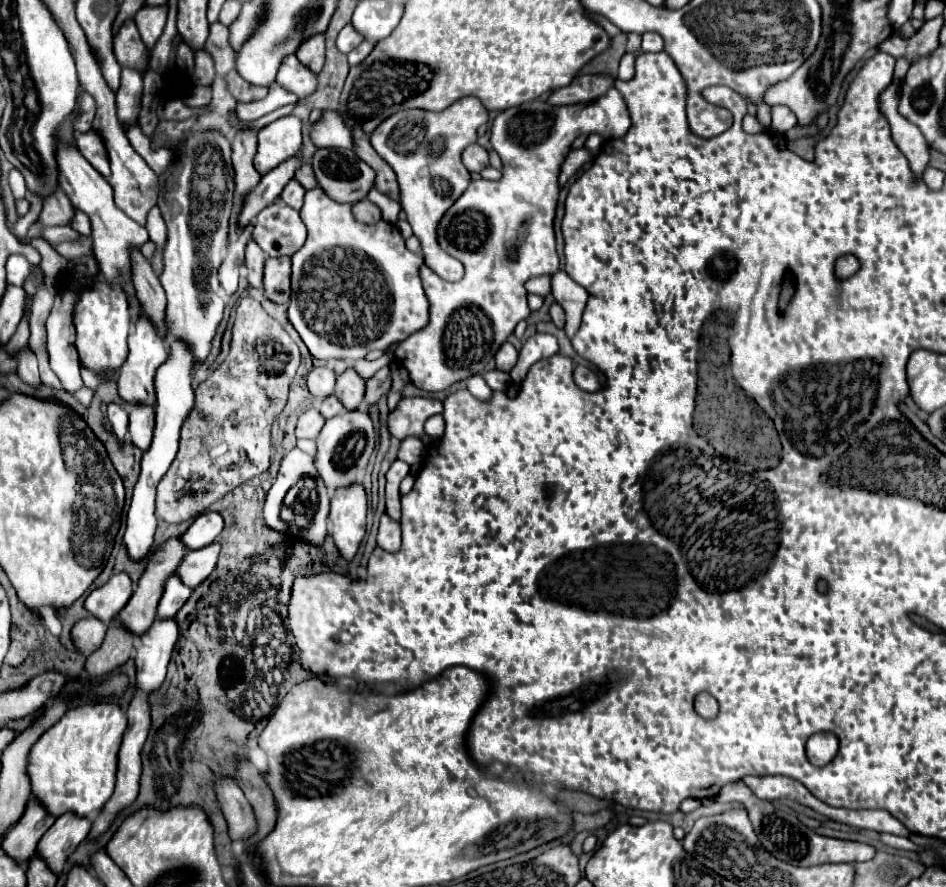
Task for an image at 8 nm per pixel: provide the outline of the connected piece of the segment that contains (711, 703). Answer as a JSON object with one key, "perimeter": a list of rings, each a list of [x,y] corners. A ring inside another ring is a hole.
{"perimeter":[[[700,693],[696,697],[696,713],[706,717],[706,719],[714,719],[718,715],[718,703],[712,695],[708,693]]]}

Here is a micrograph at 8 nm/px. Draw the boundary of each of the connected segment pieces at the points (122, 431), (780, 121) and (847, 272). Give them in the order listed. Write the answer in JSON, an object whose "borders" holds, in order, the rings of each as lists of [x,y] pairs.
{"borders":[[[[108,405],[108,419],[112,423],[112,433],[118,439],[118,445],[124,445],[124,439],[128,435],[128,413],[122,405]]],[[[776,105],[776,107],[772,107],[772,129],[776,131],[776,133],[784,133],[784,131],[788,131],[788,129],[792,129],[794,125],[796,125],[796,115],[792,115],[792,111],[788,109],[788,107],[784,107],[784,105]]],[[[844,255],[844,257],[840,257],[838,261],[836,261],[836,279],[848,279],[848,277],[852,277],[854,275],[854,271],[858,269],[860,265],[856,263],[856,257],[852,257],[852,255]]]]}

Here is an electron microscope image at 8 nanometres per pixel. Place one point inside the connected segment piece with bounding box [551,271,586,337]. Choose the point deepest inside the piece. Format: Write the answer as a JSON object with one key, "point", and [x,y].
{"point":[572,298]}

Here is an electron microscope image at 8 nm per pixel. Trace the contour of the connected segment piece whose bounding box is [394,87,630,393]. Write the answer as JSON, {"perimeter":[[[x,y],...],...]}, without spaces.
{"perimeter":[[[610,87],[600,99],[592,103],[576,103],[556,107],[542,99],[522,103],[518,107],[504,109],[496,115],[490,127],[490,143],[502,159],[502,179],[500,181],[472,181],[464,195],[448,209],[442,217],[438,233],[440,247],[452,257],[460,259],[466,273],[458,283],[444,281],[424,263],[420,267],[420,277],[426,297],[430,301],[430,323],[424,331],[414,333],[402,341],[394,353],[396,361],[408,371],[410,383],[428,393],[446,391],[454,383],[472,377],[470,373],[482,373],[488,361],[496,355],[500,345],[514,333],[518,321],[530,315],[528,291],[524,283],[536,275],[552,275],[558,271],[554,217],[558,205],[558,175],[560,167],[570,153],[570,145],[578,135],[600,134],[606,141],[624,137],[630,129],[630,113],[622,93]]]}

